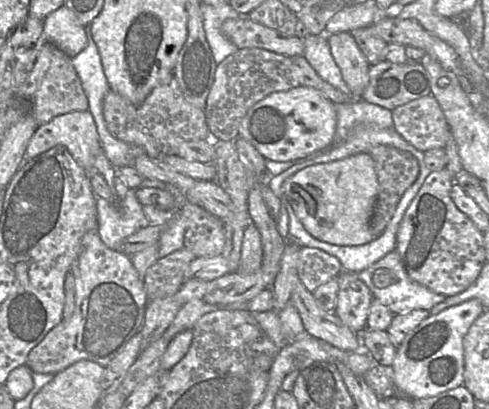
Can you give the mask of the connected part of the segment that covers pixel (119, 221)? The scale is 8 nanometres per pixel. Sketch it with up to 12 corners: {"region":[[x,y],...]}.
{"region":[[135,191],[96,196],[99,235],[114,251],[150,225]]}

